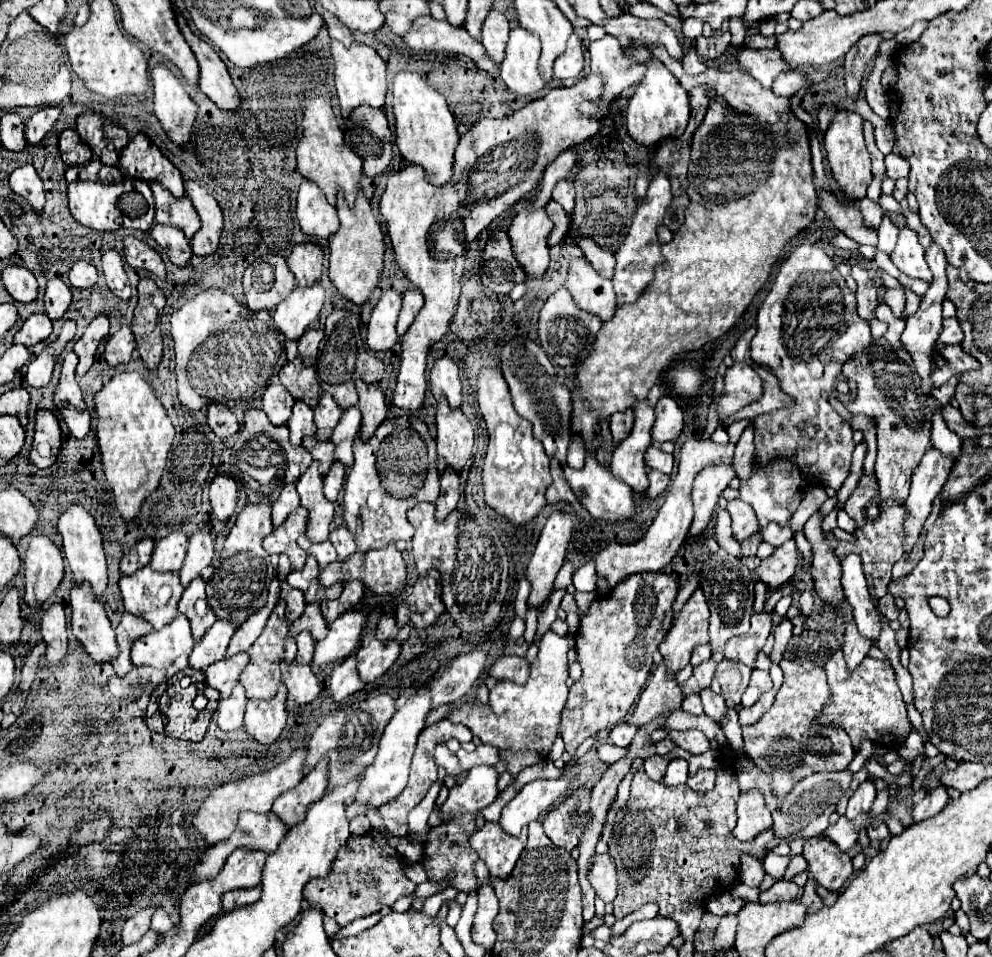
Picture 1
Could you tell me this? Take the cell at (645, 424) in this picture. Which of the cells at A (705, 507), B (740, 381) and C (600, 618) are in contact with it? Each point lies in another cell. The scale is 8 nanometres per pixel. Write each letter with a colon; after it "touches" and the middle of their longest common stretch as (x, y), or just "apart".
A: apart
B: apart
C: apart

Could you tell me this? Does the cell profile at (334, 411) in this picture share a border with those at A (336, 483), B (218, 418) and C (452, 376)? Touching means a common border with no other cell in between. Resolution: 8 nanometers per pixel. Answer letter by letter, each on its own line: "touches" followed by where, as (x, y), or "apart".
A: apart
B: apart
C: apart

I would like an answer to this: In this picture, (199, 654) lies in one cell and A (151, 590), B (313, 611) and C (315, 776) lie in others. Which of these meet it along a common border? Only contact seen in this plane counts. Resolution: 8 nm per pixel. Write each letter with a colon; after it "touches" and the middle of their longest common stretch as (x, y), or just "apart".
A: apart
B: apart
C: apart

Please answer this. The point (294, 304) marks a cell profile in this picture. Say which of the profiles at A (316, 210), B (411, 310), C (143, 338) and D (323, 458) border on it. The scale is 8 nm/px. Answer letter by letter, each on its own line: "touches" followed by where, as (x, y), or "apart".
A: apart
B: apart
C: apart
D: apart

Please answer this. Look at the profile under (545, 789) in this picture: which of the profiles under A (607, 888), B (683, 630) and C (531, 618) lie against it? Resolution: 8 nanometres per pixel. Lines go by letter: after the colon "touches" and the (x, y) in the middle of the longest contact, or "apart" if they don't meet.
A: apart
B: apart
C: apart

